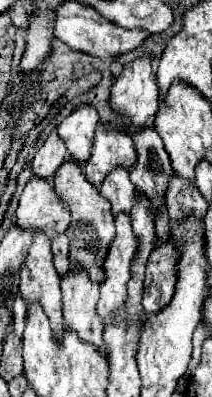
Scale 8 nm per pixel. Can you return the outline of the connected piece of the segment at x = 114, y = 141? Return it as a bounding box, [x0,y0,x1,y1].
[85,124,135,186]

